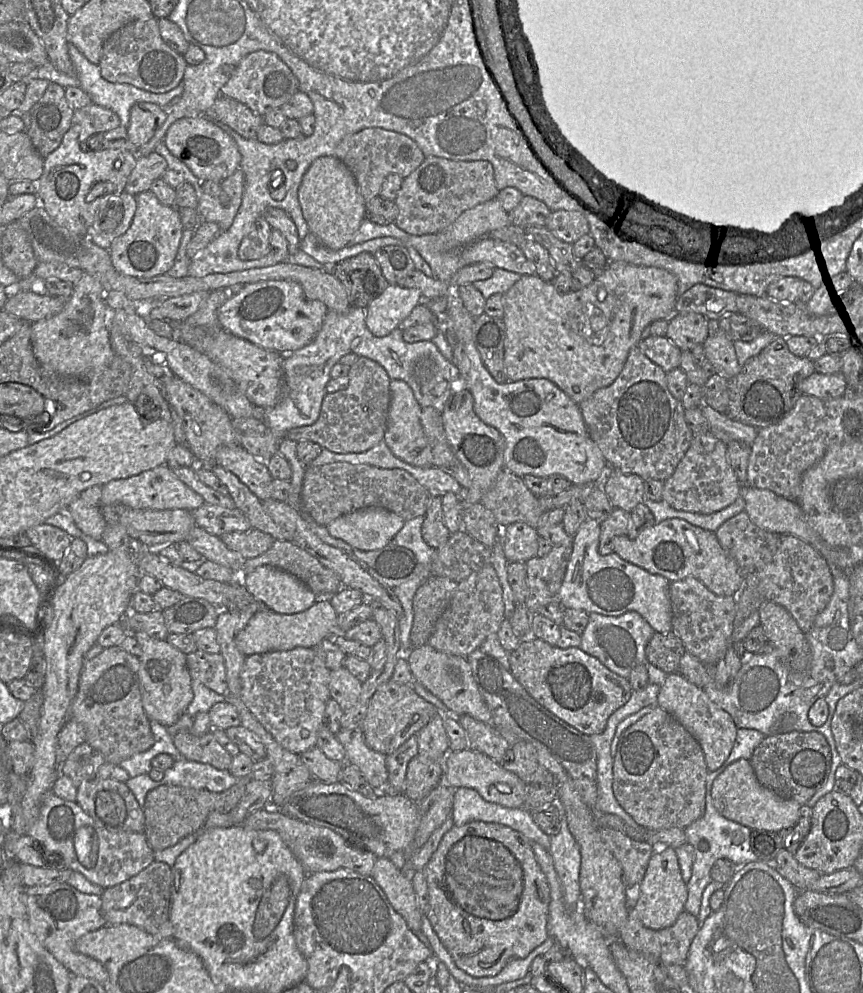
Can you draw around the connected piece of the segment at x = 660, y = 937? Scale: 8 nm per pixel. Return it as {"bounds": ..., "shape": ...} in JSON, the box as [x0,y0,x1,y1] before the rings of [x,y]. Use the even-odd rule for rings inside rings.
{"bounds":[619,910,699,965],"shape":[[[684,910],[677,920],[669,927],[654,930],[644,926],[629,912],[626,923],[620,930],[619,941],[629,950],[653,958],[664,965],[684,965],[690,945],[699,930],[697,917]]]}

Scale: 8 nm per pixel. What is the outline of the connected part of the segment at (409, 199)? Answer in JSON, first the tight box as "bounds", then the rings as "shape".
{"bounds":[395,156,497,235],"shape":[[[438,156],[426,157],[410,175],[403,178],[395,199],[398,215],[395,224],[411,235],[436,234],[449,227],[464,211],[497,197],[494,169],[486,160],[459,161]]]}

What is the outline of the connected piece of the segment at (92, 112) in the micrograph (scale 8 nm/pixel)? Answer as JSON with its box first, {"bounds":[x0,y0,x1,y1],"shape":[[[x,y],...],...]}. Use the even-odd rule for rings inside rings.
{"bounds":[72,103,121,143],"shape":[[[91,103],[74,111],[72,124],[80,126],[79,141],[86,143],[92,135],[113,130],[121,122],[112,110]]]}

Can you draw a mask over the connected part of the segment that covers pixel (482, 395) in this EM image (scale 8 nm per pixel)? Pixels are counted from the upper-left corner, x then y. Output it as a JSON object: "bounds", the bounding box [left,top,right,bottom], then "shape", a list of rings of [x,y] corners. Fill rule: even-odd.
{"bounds":[446,290,608,485],"shape":[[[449,290],[446,322],[454,329],[469,359],[469,371],[462,381],[472,394],[475,414],[504,437],[504,466],[513,474],[550,477],[559,474],[572,485],[595,484],[608,473],[608,464],[590,438],[580,405],[548,379],[531,378],[498,383],[482,362],[474,344],[475,318],[468,312],[458,295]]]}

